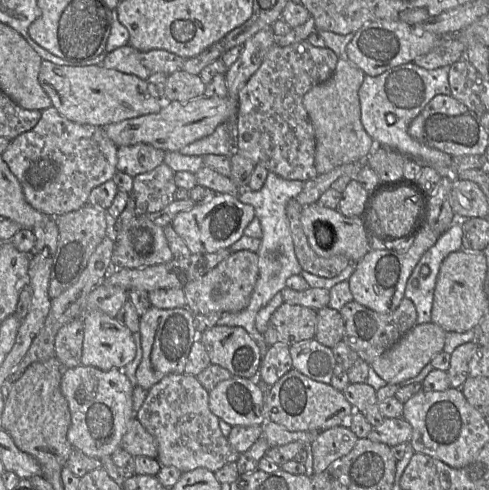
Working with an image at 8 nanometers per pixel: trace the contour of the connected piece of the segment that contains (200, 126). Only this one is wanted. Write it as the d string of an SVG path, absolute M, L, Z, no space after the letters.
M201 96L195 99L192 99L188 102L178 102L178 101L172 101L172 102L165 102L163 107L161 108L161 110L157 113L153 113L153 114L147 114L147 115L143 115L143 116L139 116L136 118L131 118L131 119L127 119L124 120L122 122L119 123L114 123L114 124L109 124L107 126L100 126L100 127L105 127L105 132L107 134L107 136L115 143L115 145L117 147L121 147L121 146L131 146L131 145L135 145L135 144L140 144L140 143L144 143L144 144L149 144L155 148L161 149L163 151L167 152L176 152L183 148L186 145L189 145L197 140L200 140L206 136L209 136L210 134L212 134L214 132L214 130L221 124L223 124L224 122L229 122L230 120L235 119L235 115L236 115L236 108L237 108L237 100L231 100L228 97L206 97L206 96Z

